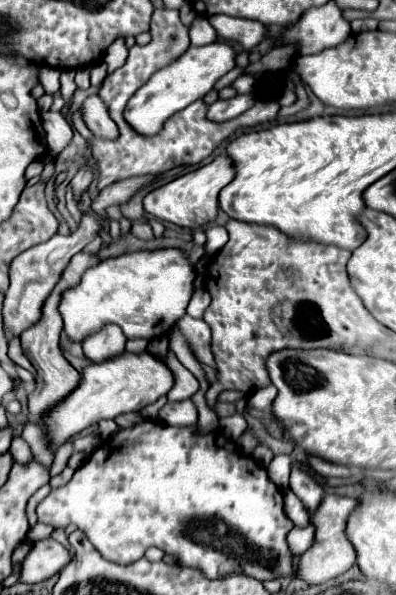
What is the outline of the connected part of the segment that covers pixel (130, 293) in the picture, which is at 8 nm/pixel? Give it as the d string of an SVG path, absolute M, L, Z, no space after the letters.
M154 249L154 251L132 251L120 257L108 257L86 269L82 281L62 295L60 315L64 319L64 331L72 341L82 341L90 331L98 331L106 323L116 323L128 339L142 337L154 339L168 333L178 319L186 315L186 305L194 291L194 269L188 255L182 249Z

